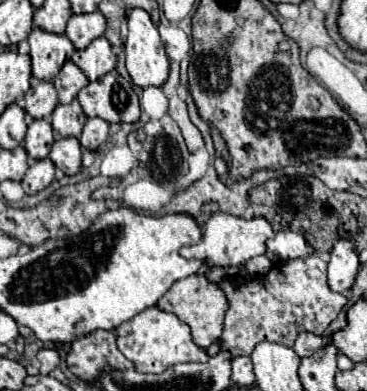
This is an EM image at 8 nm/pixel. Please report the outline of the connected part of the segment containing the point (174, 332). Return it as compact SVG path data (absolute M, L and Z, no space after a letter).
M149 307L141 311L137 317L131 321L125 321L117 329L113 329L117 337L117 347L119 351L135 363L135 369L141 373L161 373L171 365L177 363L205 363L209 359L207 349L199 347L193 337L191 337L191 327L181 321L175 313L163 311L159 307Z

